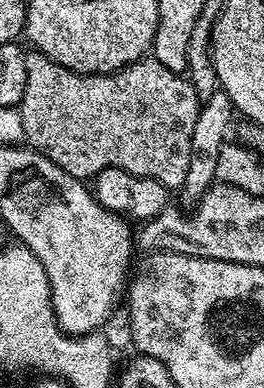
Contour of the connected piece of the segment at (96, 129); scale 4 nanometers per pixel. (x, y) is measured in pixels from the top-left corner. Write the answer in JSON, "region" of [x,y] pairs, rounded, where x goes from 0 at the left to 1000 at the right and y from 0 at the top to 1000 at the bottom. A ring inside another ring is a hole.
{"region":[[[121,126],[106,131],[98,147],[98,240],[83,240],[83,260],[72,281],[83,291],[83,332],[91,356],[133,387],[167,399],[205,425],[220,425],[250,446],[265,446],[284,461],[307,466],[348,466],[386,436],[405,430],[443,430],[477,436],[477,446],[508,446],[523,456],[568,456],[598,466],[617,482],[640,487],[693,485],[705,466],[705,446],[720,436],[720,353],[735,353],[735,312],[750,312],[750,291],[765,273],[765,260],[742,247],[742,232],[720,206],[686,186],[629,178],[587,147],[549,147],[496,162],[489,173],[470,173],[458,183],[420,183],[413,193],[303,193],[292,183],[250,178],[220,168],[189,147],[174,147],[155,131]]]}

